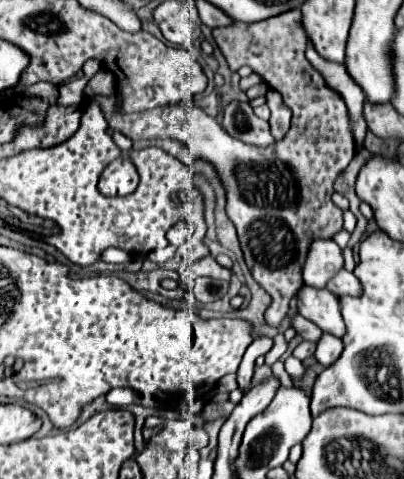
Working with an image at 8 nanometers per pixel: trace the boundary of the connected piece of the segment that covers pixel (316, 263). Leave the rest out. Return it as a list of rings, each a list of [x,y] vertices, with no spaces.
[[[315,239],[303,265],[305,285],[321,289],[339,269],[343,269],[341,247],[333,239]]]

